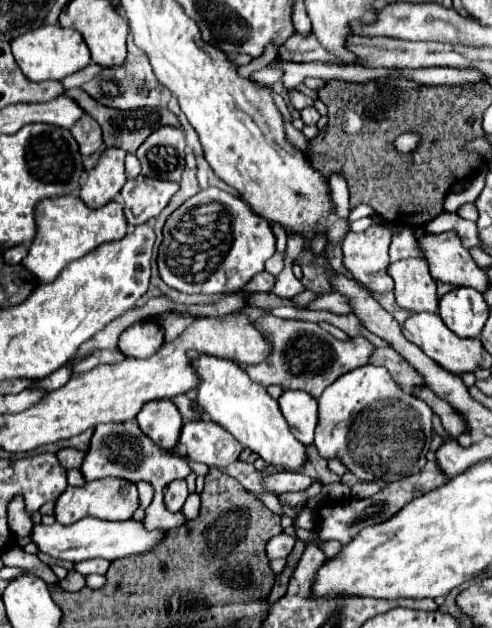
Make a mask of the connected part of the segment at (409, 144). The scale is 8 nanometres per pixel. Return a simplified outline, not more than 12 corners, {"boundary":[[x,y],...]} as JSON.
{"boundary":[[405,131],[395,137],[399,153],[413,153],[419,147],[419,135]]}

